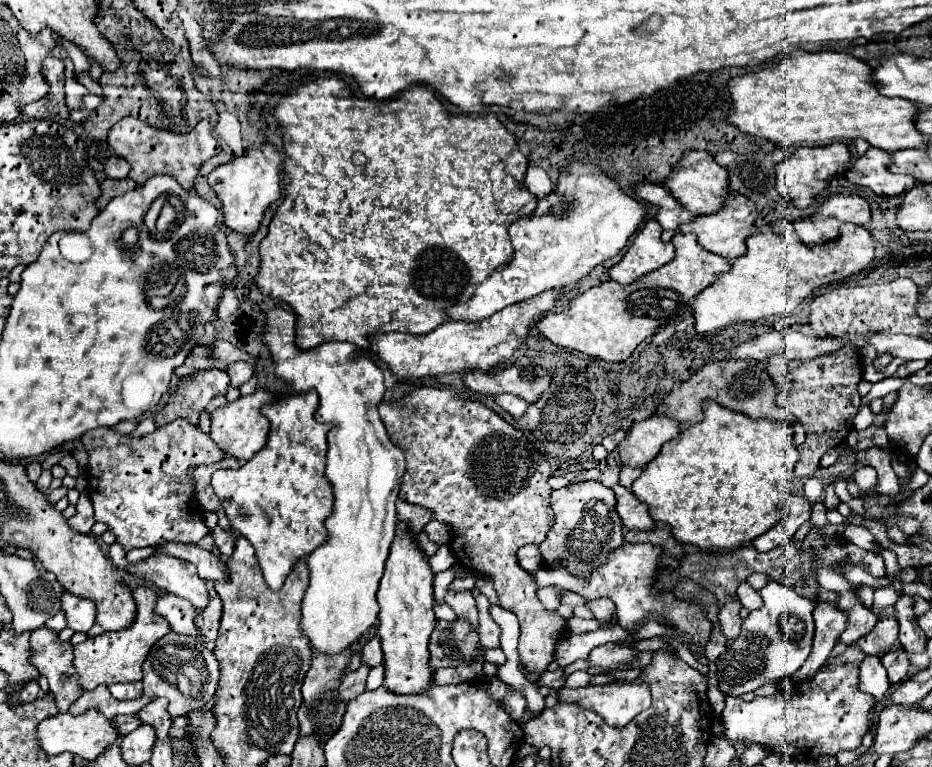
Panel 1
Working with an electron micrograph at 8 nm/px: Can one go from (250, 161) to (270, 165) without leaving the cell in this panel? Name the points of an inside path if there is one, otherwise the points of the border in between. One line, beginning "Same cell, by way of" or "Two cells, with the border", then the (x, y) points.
Same cell, by way of (254, 158)

